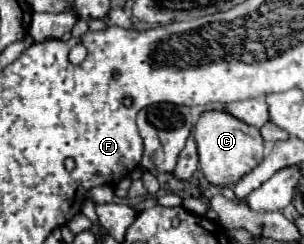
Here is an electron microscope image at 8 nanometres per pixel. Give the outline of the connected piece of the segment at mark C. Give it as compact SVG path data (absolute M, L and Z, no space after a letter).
M206 111L196 123L194 137L198 143L198 155L200 155L200 169L208 183L212 185L234 185L238 183L246 173L250 173L264 157L264 145L260 131L256 127L250 127L232 115L224 111Z

